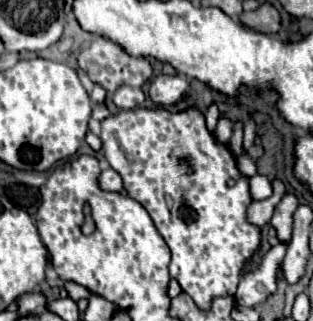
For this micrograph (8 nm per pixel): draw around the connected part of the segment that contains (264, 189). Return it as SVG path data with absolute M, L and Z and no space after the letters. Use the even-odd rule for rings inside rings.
M252 176L250 178L250 196L252 196L252 200L264 200L266 196L271 196L272 193L272 184L266 176Z

